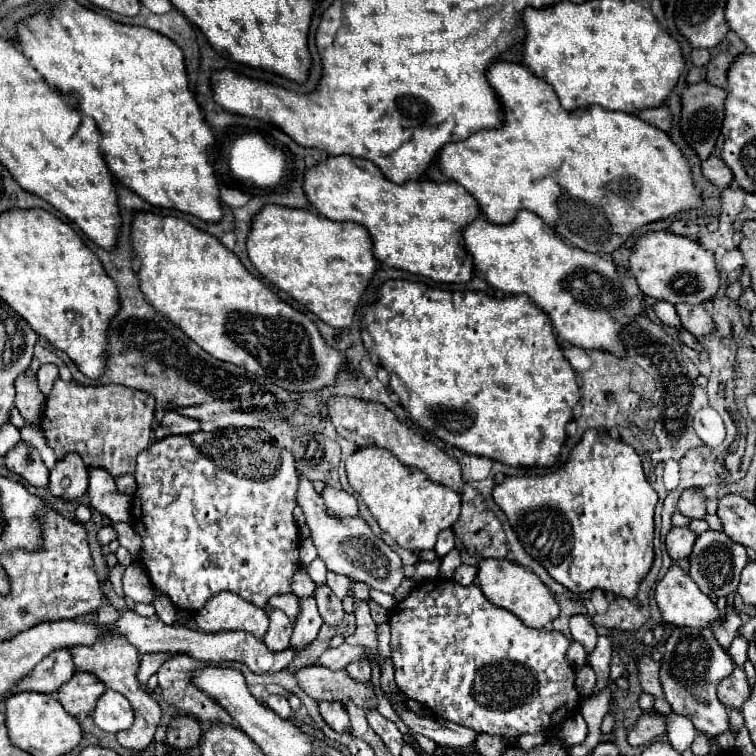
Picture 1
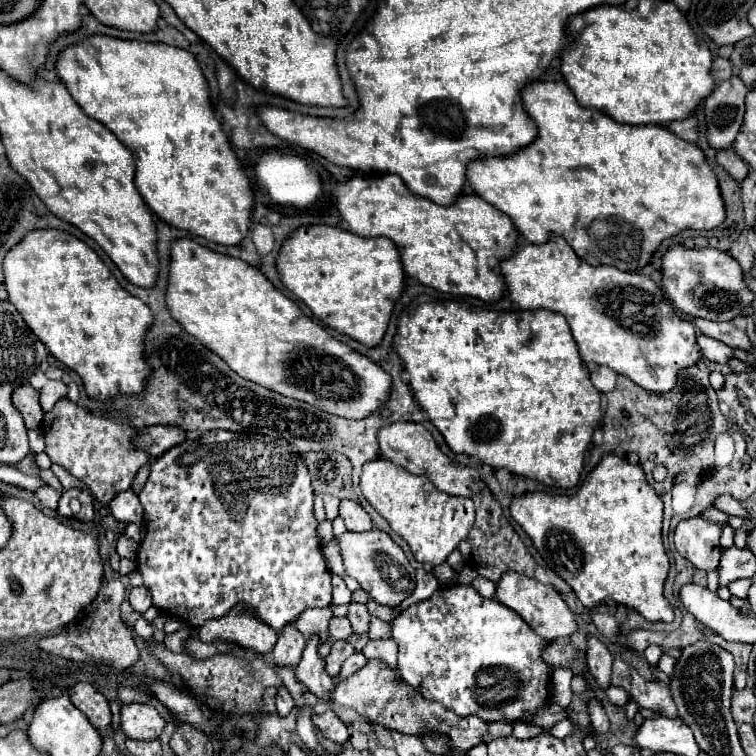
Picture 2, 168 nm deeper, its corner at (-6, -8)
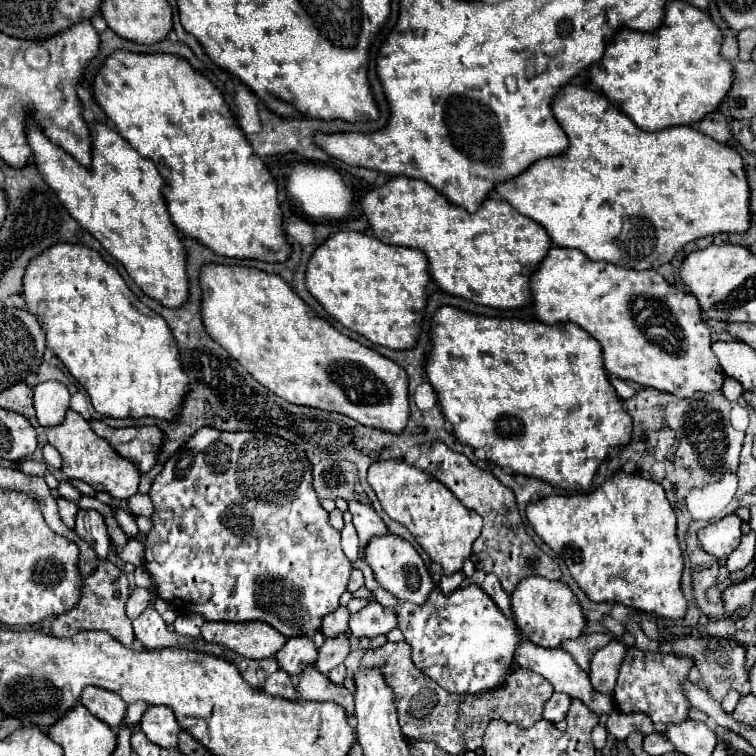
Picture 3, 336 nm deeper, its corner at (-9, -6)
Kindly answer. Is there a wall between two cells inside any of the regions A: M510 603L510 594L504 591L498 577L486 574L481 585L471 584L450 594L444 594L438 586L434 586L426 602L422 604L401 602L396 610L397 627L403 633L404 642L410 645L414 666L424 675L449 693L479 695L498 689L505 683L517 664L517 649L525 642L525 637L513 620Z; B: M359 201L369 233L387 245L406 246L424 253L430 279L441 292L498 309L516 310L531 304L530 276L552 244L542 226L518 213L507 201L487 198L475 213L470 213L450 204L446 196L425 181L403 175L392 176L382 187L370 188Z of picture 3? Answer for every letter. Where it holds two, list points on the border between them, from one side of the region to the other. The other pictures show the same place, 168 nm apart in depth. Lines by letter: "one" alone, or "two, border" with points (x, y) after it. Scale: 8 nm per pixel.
A: two, border (480, 585), (495, 605), (507, 617), (512, 619)
B: one

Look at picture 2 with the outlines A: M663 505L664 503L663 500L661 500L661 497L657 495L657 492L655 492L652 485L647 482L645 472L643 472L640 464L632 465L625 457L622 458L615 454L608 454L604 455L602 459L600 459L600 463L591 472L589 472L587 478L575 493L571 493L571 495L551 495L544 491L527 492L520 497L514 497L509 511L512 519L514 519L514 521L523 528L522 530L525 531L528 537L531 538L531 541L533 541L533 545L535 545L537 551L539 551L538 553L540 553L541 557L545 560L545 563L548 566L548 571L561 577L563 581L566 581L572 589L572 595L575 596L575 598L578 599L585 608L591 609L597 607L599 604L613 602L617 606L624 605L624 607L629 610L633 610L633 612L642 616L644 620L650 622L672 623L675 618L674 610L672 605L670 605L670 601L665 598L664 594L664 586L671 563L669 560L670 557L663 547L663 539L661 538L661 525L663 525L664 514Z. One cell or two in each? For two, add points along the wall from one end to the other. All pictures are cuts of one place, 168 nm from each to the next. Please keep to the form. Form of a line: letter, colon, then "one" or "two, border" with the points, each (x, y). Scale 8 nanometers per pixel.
A: one

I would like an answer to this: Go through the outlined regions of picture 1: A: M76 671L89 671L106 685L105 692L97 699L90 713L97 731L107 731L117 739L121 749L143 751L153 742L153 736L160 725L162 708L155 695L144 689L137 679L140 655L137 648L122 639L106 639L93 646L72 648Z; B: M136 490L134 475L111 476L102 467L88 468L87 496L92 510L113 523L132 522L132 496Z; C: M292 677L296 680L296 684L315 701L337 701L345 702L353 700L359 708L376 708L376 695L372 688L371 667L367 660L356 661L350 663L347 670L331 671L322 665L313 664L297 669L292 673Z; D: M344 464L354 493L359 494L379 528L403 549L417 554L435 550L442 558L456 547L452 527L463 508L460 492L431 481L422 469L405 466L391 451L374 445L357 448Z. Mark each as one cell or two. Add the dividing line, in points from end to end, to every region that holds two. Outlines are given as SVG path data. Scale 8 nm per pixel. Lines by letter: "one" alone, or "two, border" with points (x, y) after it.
A: two, border (106, 688), (116, 690), (129, 703), (133, 712), (133, 720), (130, 725), (113, 735)
B: two, border (114, 478), (116, 490), (131, 496)
C: two, border (346, 670), (358, 682), (370, 684)
D: two, border (451, 528), (443, 528), (438, 533), (434, 542), (434, 549)

